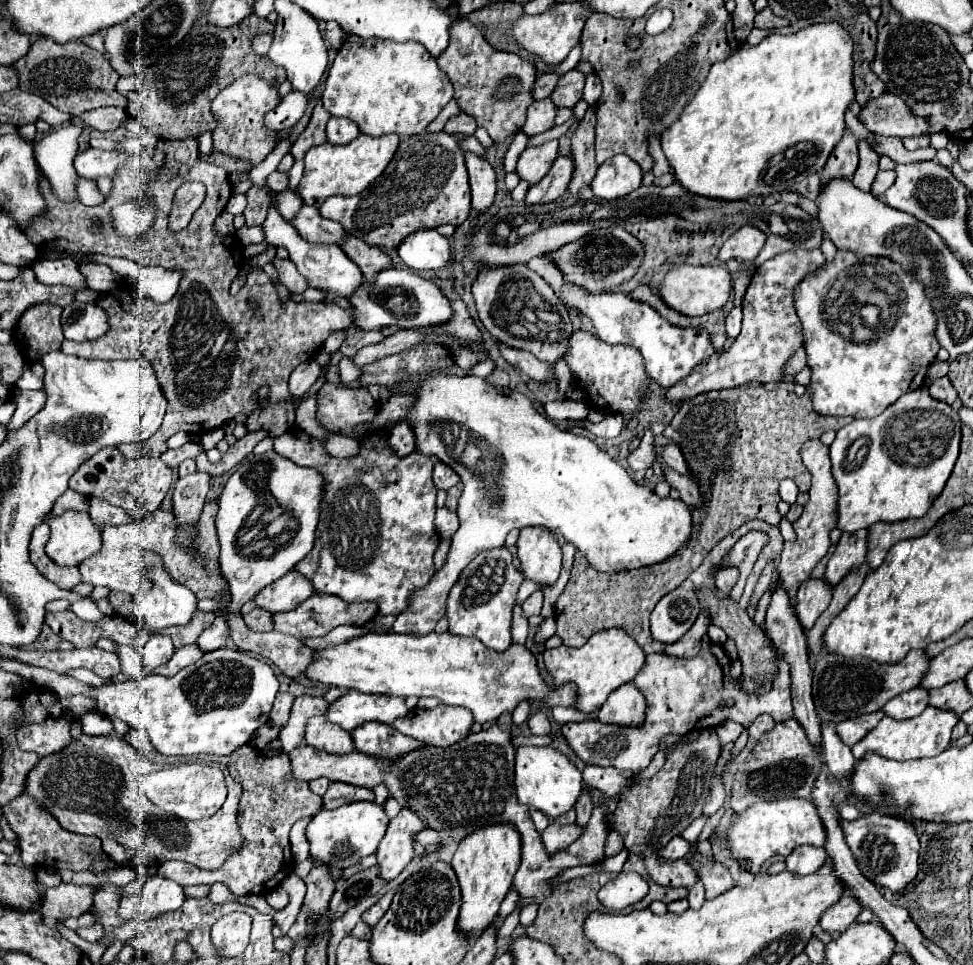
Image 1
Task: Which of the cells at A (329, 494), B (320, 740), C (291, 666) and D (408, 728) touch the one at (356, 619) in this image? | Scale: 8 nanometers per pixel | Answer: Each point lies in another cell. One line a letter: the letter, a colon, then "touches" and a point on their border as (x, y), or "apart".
A: touches (347, 600)
B: apart
C: touches (288, 634)
D: apart

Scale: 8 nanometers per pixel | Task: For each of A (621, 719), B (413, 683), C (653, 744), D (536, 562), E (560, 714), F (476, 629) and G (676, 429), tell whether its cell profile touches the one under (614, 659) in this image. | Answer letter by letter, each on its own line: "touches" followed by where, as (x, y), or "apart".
A: touches (612, 692)
B: touches (576, 688)
C: touches (640, 667)
D: apart
E: touches (584, 711)
F: apart
G: touches (609, 628)

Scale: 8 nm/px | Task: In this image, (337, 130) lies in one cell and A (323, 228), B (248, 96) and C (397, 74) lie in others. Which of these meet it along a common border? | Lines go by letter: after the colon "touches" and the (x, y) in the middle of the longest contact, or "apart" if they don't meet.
A: apart
B: apart
C: touches (350, 120)

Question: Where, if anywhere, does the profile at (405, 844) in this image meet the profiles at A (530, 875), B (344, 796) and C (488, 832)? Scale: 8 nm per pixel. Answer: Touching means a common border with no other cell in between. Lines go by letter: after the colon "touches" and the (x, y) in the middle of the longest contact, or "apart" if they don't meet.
A: touches (417, 814)
B: apart
C: apart

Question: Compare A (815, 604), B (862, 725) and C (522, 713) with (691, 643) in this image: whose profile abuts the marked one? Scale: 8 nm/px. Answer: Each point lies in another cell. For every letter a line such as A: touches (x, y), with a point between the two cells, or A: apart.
A: apart
B: apart
C: apart

